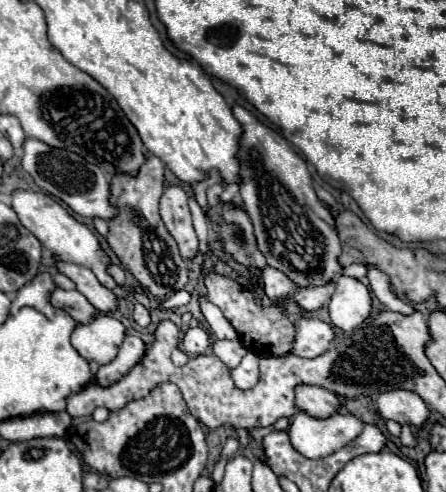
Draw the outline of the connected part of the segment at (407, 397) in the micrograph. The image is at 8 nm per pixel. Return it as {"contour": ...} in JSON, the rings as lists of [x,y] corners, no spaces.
{"contour":[[[395,389],[385,391],[377,397],[377,407],[383,419],[393,419],[403,425],[423,425],[429,419],[429,409],[425,407],[425,401],[407,389]]]}

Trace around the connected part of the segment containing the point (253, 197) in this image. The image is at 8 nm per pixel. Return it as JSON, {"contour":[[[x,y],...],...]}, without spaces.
{"contour":[[[233,105],[233,115],[241,123],[243,133],[239,137],[239,189],[243,205],[253,221],[257,245],[267,257],[267,263],[279,271],[283,271],[289,279],[293,279],[297,285],[323,285],[329,279],[333,279],[337,273],[343,271],[337,257],[341,253],[341,243],[337,237],[335,221],[331,213],[321,205],[321,201],[315,195],[313,181],[307,169],[307,163],[295,153],[295,149],[271,127],[265,127],[249,109],[241,105]]]}

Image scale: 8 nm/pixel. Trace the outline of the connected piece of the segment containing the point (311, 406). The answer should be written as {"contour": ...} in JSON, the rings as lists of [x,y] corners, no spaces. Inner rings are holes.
{"contour":[[[301,383],[295,387],[295,405],[313,417],[329,417],[337,413],[339,399],[323,387]]]}

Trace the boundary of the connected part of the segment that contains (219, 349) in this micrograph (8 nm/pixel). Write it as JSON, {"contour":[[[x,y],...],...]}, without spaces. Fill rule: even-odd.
{"contour":[[[233,339],[233,341],[215,341],[213,343],[213,353],[229,367],[229,369],[233,369],[233,367],[237,367],[239,365],[239,361],[243,359],[243,355],[247,353],[247,347],[243,347],[243,343],[239,341],[239,339]]]}

